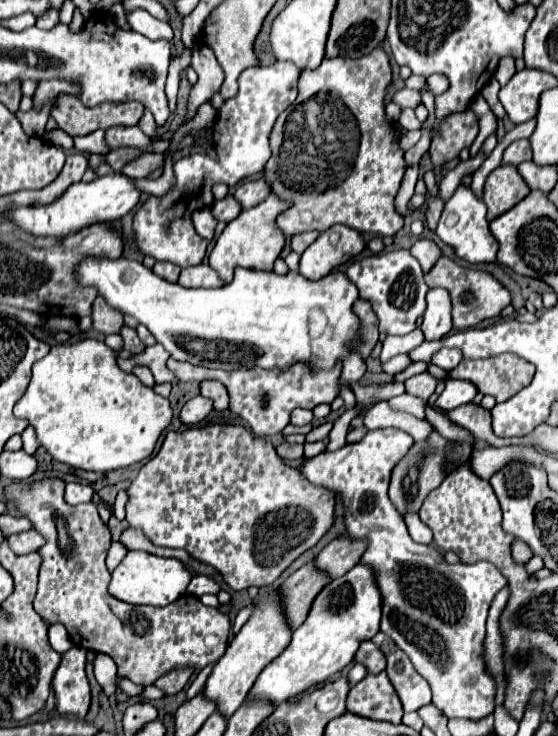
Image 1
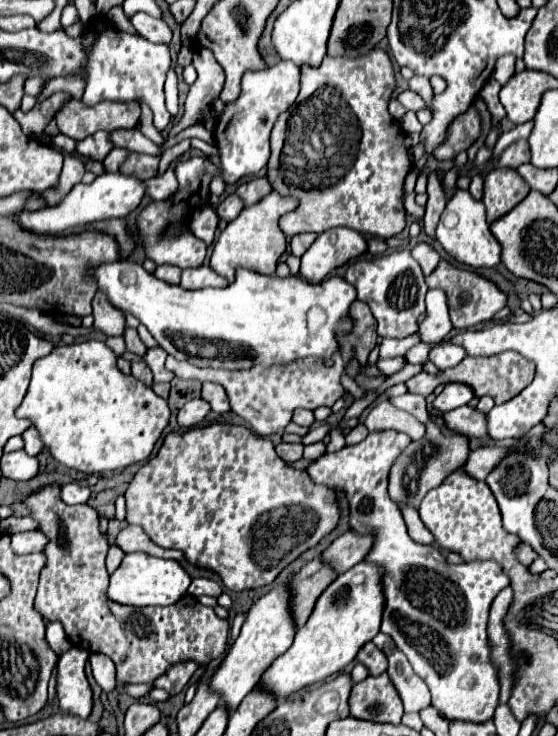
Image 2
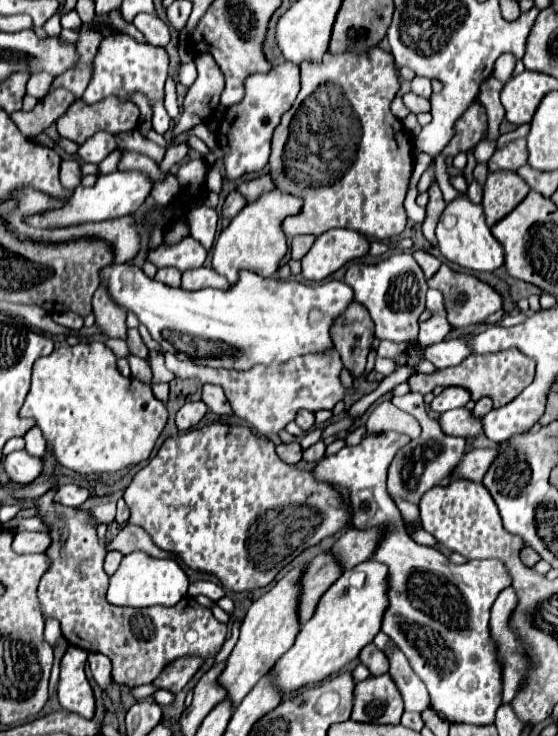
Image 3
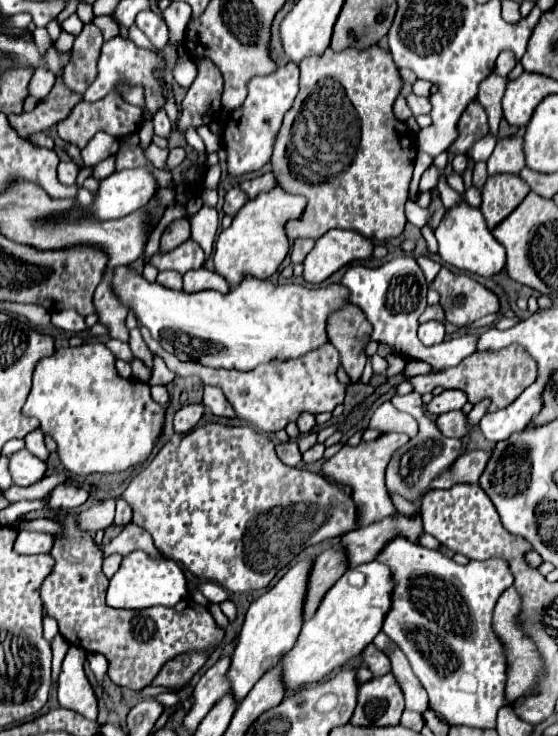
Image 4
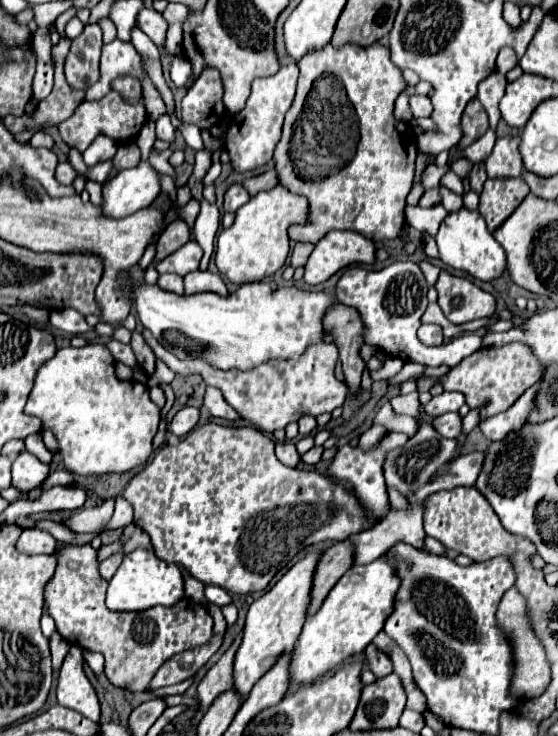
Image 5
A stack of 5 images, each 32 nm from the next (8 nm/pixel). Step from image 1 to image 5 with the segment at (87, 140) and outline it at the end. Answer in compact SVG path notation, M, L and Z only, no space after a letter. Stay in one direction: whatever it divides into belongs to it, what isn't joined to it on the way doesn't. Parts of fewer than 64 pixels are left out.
M98 136L90 148L84 152L84 162L88 166L94 166L98 162L106 162L116 154L116 142L110 140L108 136Z

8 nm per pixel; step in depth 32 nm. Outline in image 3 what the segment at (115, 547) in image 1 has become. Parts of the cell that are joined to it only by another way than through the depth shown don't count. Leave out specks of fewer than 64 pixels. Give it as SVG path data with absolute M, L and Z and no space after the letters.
M108 552L106 560L104 560L104 572L106 572L108 576L112 576L112 574L118 570L120 560L122 560L122 554L120 554L120 552Z

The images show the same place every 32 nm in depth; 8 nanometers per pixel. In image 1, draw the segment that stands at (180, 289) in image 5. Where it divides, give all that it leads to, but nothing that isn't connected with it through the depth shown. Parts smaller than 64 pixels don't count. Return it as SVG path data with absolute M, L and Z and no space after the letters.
M156 262L154 272L156 272L156 276L160 276L168 282L178 282L178 276L180 276L180 268L176 268L176 264L168 264L168 262Z

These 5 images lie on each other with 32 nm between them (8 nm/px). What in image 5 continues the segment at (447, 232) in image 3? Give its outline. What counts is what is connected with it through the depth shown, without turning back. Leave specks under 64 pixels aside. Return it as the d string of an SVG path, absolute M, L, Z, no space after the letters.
M462 208L460 212L448 214L436 234L436 244L440 250L440 260L444 264L448 264L454 270L466 272L480 282L492 282L500 278L502 272L506 270L506 254L494 240L494 236L488 232L480 212L470 212Z

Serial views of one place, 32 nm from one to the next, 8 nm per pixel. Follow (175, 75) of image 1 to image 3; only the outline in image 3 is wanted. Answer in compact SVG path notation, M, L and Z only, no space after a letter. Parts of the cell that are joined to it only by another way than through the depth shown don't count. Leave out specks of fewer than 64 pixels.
M168 78L166 80L166 98L164 98L164 108L168 112L168 116L172 120L178 118L180 110L178 110L178 102L176 102L176 80L174 78Z

